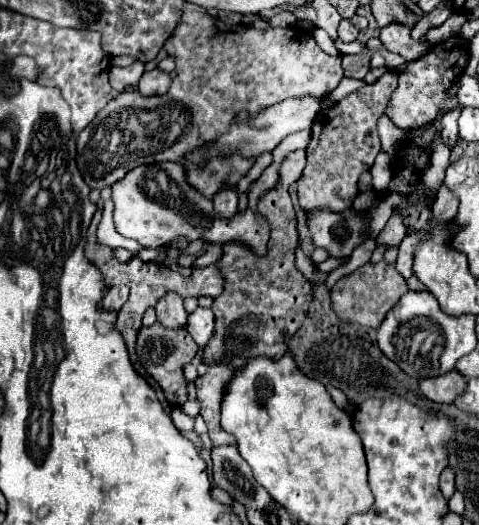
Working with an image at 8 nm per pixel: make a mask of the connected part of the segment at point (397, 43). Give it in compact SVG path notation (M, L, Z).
M393 23L391 27L381 29L381 37L379 39L381 39L381 43L383 43L383 47L387 51L399 53L407 61L413 61L413 59L419 59L421 55L425 55L425 47L411 39L411 29L403 27L399 23Z

